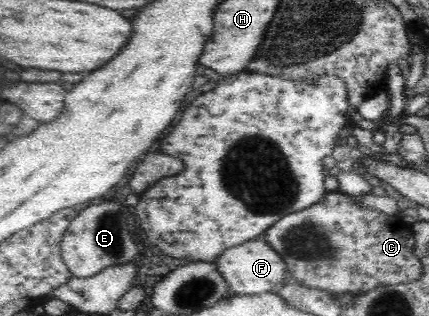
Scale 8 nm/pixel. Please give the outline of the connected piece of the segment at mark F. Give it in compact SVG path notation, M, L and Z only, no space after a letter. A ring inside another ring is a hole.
M262 237L225 249L215 260L214 265L223 275L229 291L234 295L255 295L270 292L287 278L286 262L281 255Z

